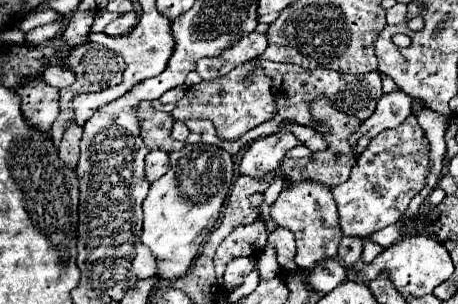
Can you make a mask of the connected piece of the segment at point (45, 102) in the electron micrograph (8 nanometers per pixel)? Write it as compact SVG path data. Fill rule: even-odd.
M40 77L18 87L16 93L22 99L24 119L38 131L50 133L52 123L58 117L58 89L46 85Z

